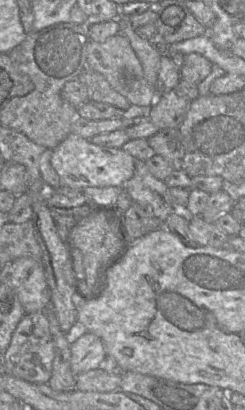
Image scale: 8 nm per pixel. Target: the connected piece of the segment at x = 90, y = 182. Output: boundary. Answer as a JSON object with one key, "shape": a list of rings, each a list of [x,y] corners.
{"shape":[[[69,134],[52,150],[51,165],[59,175],[62,185],[72,189],[88,187],[120,187],[133,177],[135,159],[121,148],[96,145],[89,139]]]}

